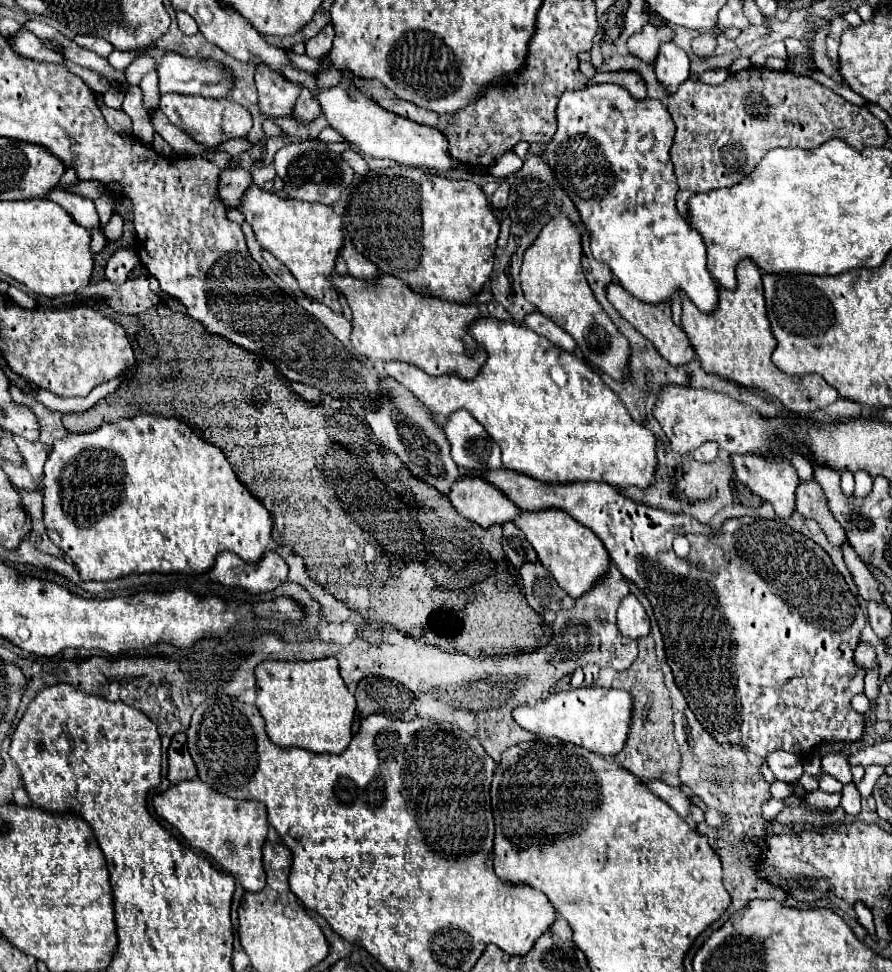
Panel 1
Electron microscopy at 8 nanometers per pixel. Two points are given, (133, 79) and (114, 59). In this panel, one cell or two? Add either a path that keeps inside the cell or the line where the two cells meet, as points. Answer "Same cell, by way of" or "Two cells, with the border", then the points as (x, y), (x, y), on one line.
Two cells, with the border (124, 71), (127, 71), (127, 68), (135, 60), (137, 60), (139, 56), (144, 56), (146, 53)

